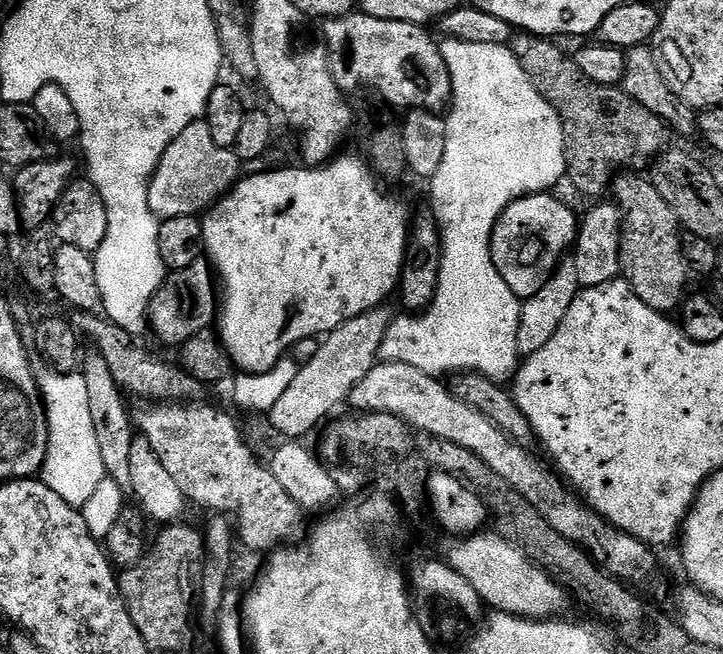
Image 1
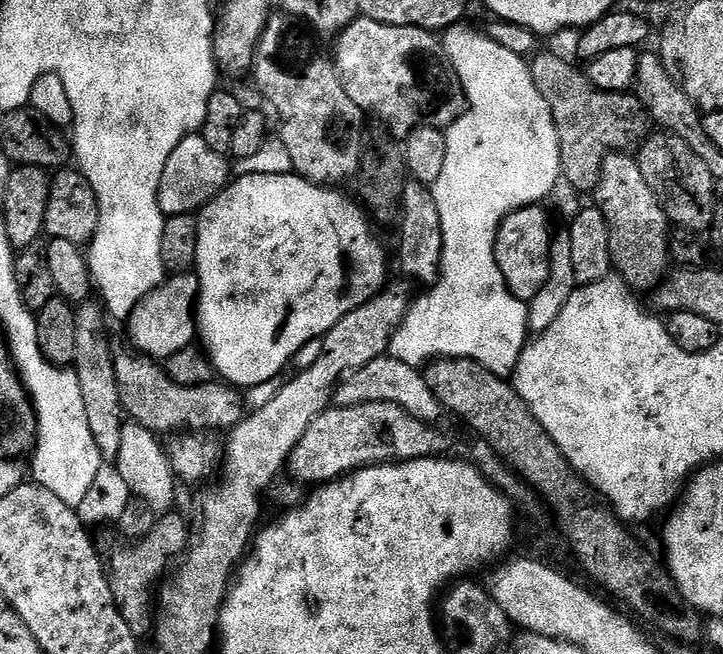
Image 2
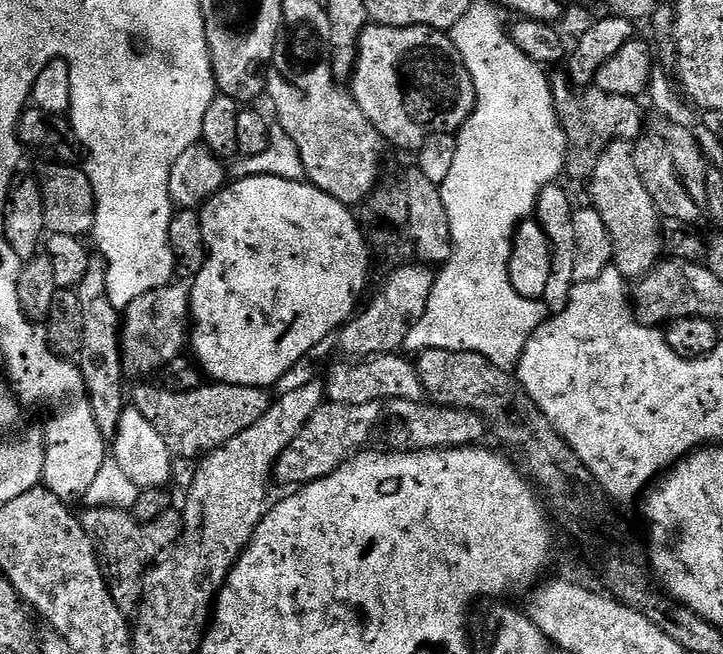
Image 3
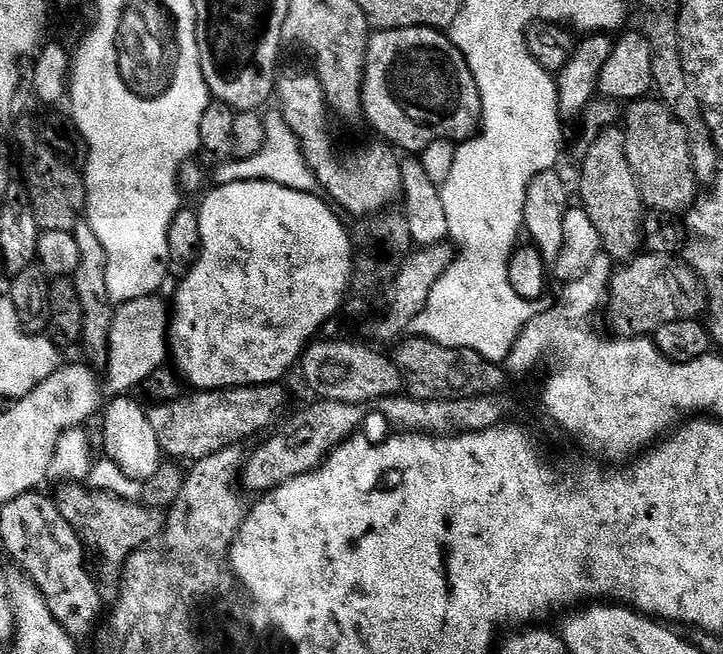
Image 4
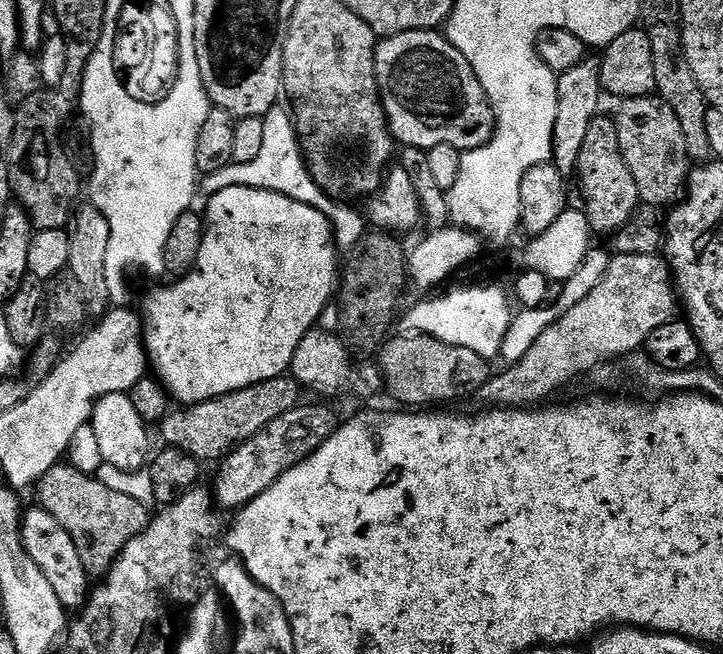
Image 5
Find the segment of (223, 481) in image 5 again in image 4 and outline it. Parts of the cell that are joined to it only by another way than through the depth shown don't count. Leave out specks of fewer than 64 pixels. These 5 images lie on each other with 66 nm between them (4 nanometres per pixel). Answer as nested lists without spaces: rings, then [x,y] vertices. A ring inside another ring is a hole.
[[[321,399],[312,403],[316,404],[302,409],[297,416],[289,415],[279,425],[281,428],[277,436],[269,440],[261,439],[261,444],[253,452],[247,453],[242,469],[242,488],[245,493],[267,494],[294,478],[314,471],[339,444],[345,444],[361,431],[360,423],[364,420],[365,412],[361,405]]]

